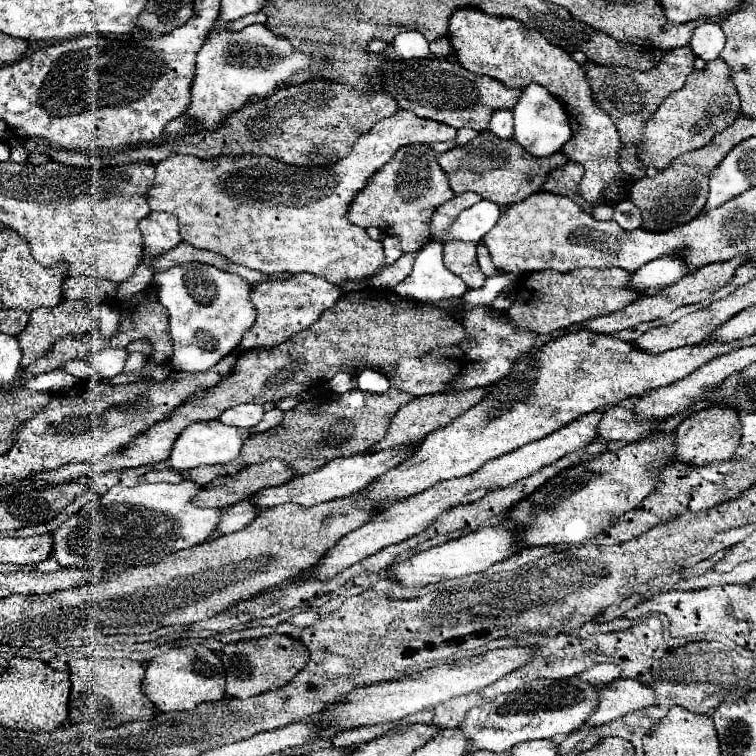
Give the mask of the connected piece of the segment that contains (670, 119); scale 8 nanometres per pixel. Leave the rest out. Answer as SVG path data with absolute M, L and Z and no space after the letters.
M721 59L709 61L703 71L693 71L683 89L671 93L661 103L659 111L645 123L645 137L641 145L643 165L655 167L657 171L661 171L661 167L669 167L675 157L709 145L717 133L739 117L739 113L739 95L731 83L727 63L721 63Z

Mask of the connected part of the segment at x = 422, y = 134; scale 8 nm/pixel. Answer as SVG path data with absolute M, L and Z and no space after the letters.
M397 111L395 115L387 117L387 119L381 119L369 133L361 135L361 139L357 139L353 151L337 161L337 163L331 163L327 167L293 167L293 165L285 165L281 161L275 161L275 159L269 159L269 157L253 157L253 155L241 155L241 157L217 157L217 159L209 159L209 161L203 161L203 159L197 159L193 155L169 155L165 161L159 161L155 165L155 183L153 187L149 189L147 193L147 201L149 201L149 207L153 211L171 211L179 217L179 227L181 227L181 235L187 243L191 243L193 247L197 249L207 249L207 251L215 251L215 253L221 253L225 255L229 261L233 263L239 263L239 265L245 265L249 269L255 269L255 271L261 271L265 275L273 275L273 273L311 273L311 275L317 275L317 277L323 277L323 279L329 279L329 283L341 287L341 283L345 283L345 279L357 279L357 283L365 281L367 277L371 277L377 269L381 269L381 265L385 265L385 253L383 253L383 245L381 241L373 241L365 229L349 223L345 219L345 213L347 213L347 207L351 203L351 199L357 195L357 191L363 189L365 181L379 169L383 167L393 155L395 151L401 147L401 145L409 145L409 143L435 143L435 141L449 141L449 139L455 139L455 129L445 125L445 123L437 123L437 121L431 121L431 119L421 119L417 115L413 115L411 111Z

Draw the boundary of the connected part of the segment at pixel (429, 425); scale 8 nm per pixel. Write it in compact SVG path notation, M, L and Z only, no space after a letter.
M477 387L477 389L469 389L469 391L443 391L437 395L423 395L423 397L415 397L413 401L409 401L407 405L403 405L397 415L391 419L389 431L387 435L375 443L375 447L371 447L369 451L379 451L379 449L389 449L395 445L407 445L407 443L419 443L421 439L425 439L425 435L433 433L435 429L441 429L443 425L449 425L453 419L457 419L459 415L463 415L465 411L469 411L469 407L473 407L477 401L481 401L485 397L485 387Z

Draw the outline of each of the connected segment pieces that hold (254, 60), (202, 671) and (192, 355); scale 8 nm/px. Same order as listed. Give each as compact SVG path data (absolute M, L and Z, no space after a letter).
M249 25L241 31L231 29L213 29L203 47L197 53L195 75L191 83L191 103L183 115L171 119L165 125L163 135L175 137L181 135L191 123L201 125L207 131L215 131L247 103L255 99L263 99L273 95L277 89L289 85L299 73L311 69L315 65L311 55L301 55L301 51L293 51L287 39L279 39L267 31L265 25Z
M203 645L173 647L167 653L153 657L147 663L143 693L159 711L185 711L205 701L219 701L225 697L225 671L219 657Z
M181 263L155 273L159 303L173 319L173 369L187 373L209 371L225 355L239 347L243 333L255 321L255 309L249 301L251 285L233 273L219 271L205 263Z

